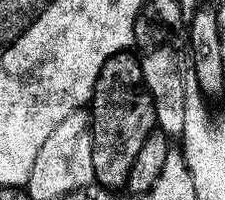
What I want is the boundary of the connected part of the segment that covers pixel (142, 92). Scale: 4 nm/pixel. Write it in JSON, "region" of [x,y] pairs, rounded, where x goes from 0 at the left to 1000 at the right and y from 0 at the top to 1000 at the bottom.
{"region":[[[569,250],[507,265],[418,385],[427,445],[409,460],[409,600],[427,650],[404,665],[400,740],[444,740],[444,700],[489,700],[533,750],[556,740],[569,780],[511,785],[511,835],[538,850],[582,850],[600,830],[622,760],[658,720],[658,675],[698,635],[671,460],[636,405],[622,305],[587,270]]]}

